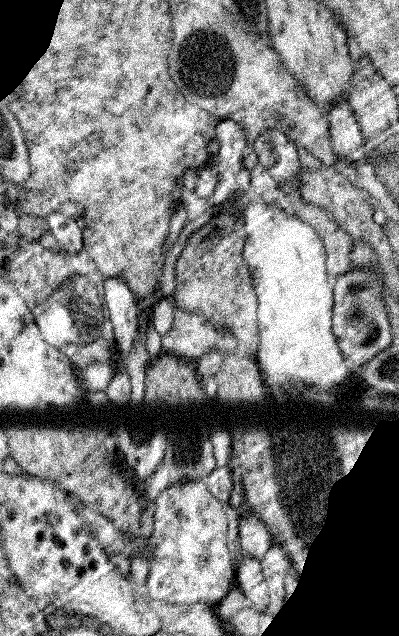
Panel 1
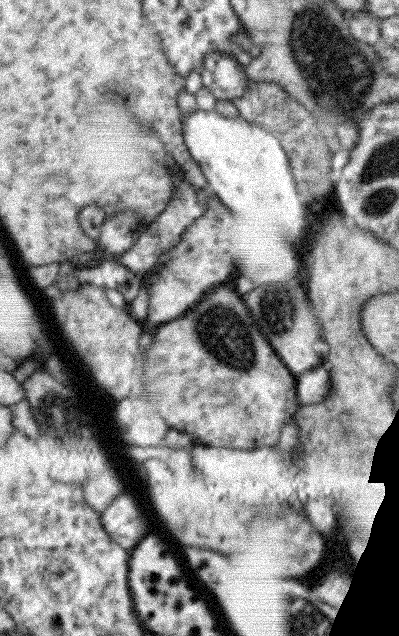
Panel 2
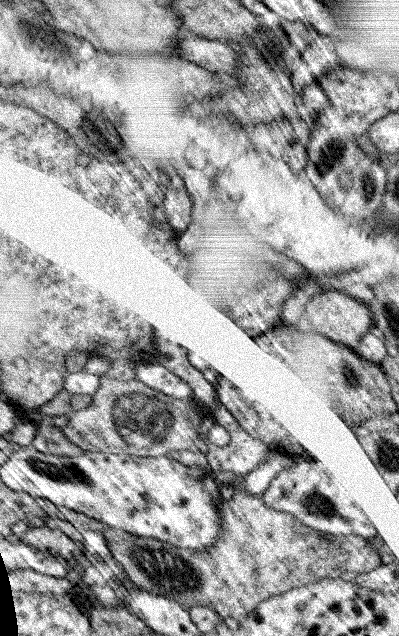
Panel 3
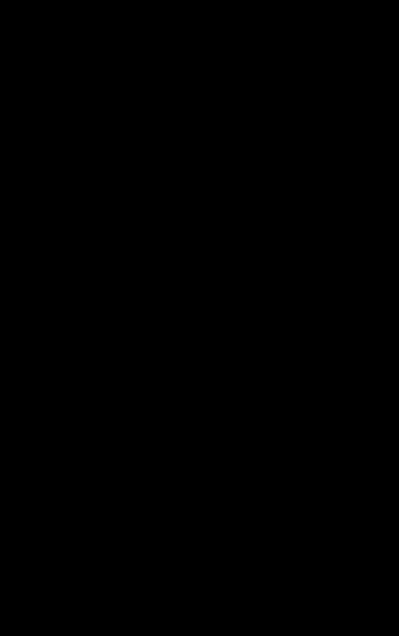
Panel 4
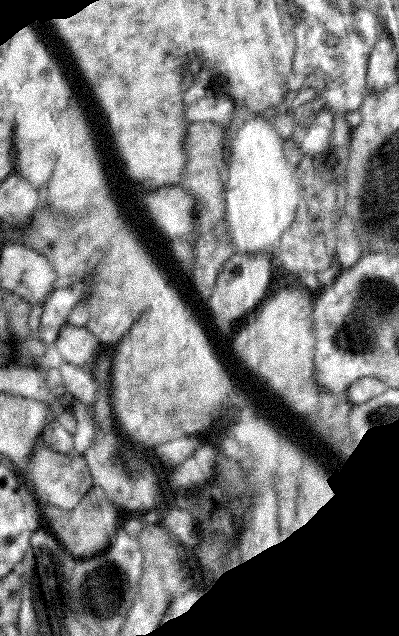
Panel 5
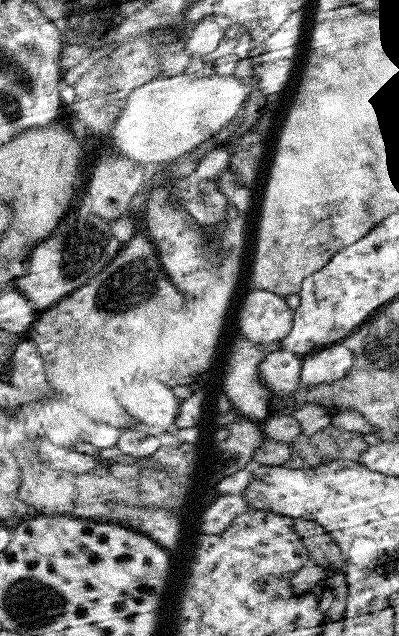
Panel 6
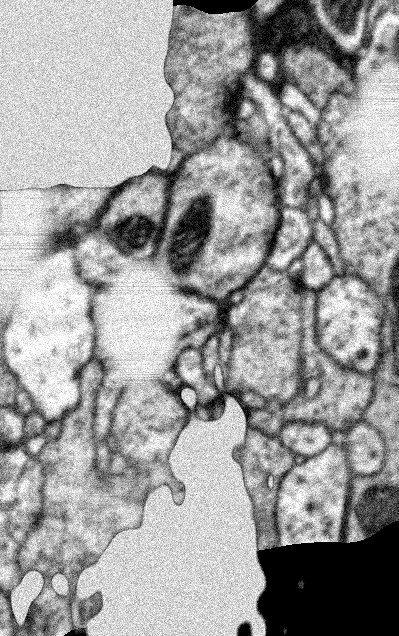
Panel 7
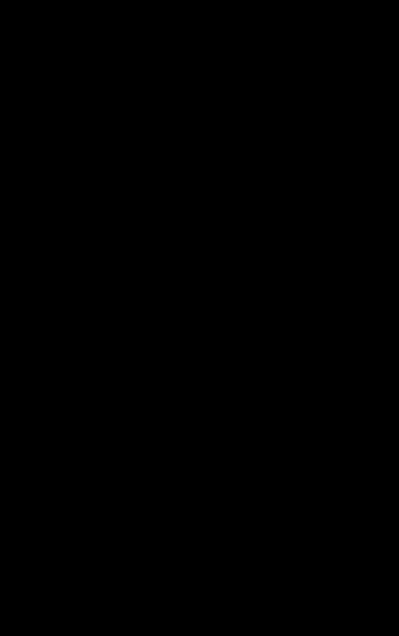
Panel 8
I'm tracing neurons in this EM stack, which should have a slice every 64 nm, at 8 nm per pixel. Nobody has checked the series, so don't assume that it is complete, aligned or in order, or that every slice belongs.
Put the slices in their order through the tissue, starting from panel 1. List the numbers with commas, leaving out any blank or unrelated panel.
1, 3, 7, 2, 6, 5

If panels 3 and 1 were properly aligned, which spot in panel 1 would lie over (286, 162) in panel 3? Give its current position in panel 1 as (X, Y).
(326, 251)

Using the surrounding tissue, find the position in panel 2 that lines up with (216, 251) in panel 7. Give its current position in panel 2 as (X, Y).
(198, 355)

